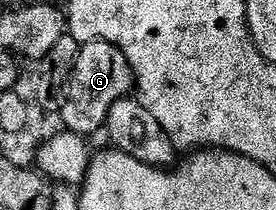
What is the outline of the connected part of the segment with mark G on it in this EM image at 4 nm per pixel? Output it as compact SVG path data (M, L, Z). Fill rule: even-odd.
M89 40L80 47L76 62L68 74L58 101L58 114L64 120L66 131L91 138L98 128L100 130L106 125L113 104L130 97L135 91L135 72L123 51L104 40Z

